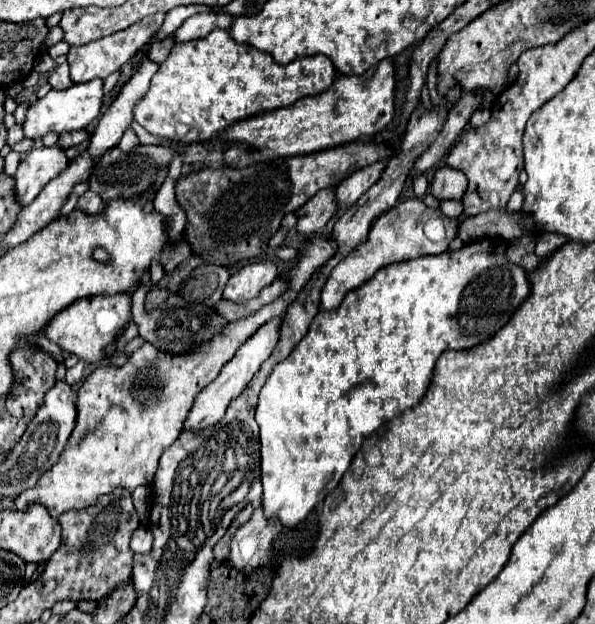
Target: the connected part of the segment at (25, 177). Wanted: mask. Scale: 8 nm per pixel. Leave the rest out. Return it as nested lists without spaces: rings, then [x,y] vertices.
[[[60,146],[32,148],[22,156],[22,162],[14,176],[18,202],[22,202],[22,206],[28,206],[50,180],[66,170],[66,166],[68,158]]]

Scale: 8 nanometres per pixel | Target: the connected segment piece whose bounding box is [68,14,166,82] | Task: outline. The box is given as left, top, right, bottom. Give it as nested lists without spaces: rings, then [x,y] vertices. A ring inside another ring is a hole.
[[[152,14],[150,18],[144,18],[142,22],[120,30],[118,34],[110,34],[104,36],[102,40],[94,40],[90,44],[78,46],[78,48],[70,48],[68,52],[68,64],[70,64],[70,76],[74,82],[88,82],[92,78],[106,78],[112,72],[120,70],[130,58],[134,58],[134,54],[138,54],[138,50],[142,50],[142,46],[146,46],[154,34],[162,28],[166,14]]]

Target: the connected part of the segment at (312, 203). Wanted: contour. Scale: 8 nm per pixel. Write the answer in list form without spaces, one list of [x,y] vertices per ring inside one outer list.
[[[332,188],[320,190],[314,198],[310,198],[302,208],[296,212],[296,232],[298,234],[312,234],[326,226],[326,222],[336,214],[334,206],[334,192]]]

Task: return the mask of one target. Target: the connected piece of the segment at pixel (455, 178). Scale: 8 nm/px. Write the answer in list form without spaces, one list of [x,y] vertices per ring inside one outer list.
[[[442,166],[436,170],[432,184],[430,184],[430,194],[434,198],[442,200],[462,200],[464,192],[468,188],[468,180],[460,170],[454,170],[450,166]]]

